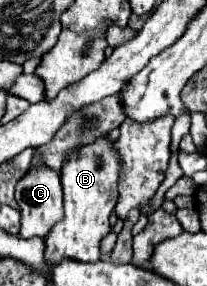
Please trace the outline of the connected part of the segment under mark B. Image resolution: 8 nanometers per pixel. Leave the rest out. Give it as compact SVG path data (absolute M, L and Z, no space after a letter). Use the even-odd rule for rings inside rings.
M108 134L68 152L60 174L64 186L64 218L46 236L46 258L50 264L58 264L62 258L82 262L96 262L100 258L100 240L110 232L108 218L118 202L120 170L120 158Z

